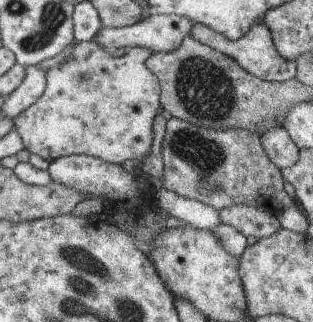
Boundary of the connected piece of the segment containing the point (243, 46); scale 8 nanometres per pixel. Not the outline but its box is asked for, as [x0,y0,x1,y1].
[191,20,297,83]

